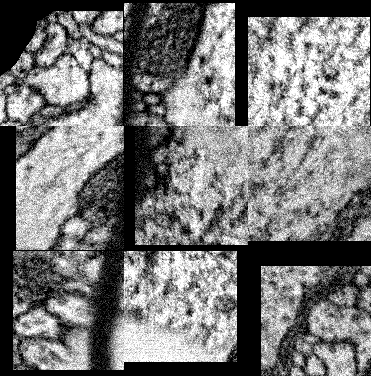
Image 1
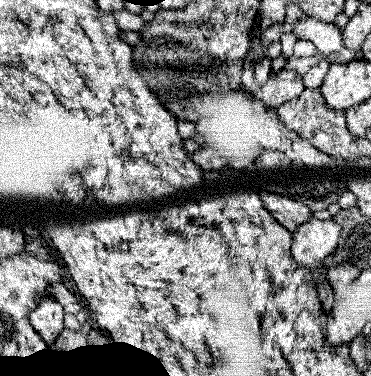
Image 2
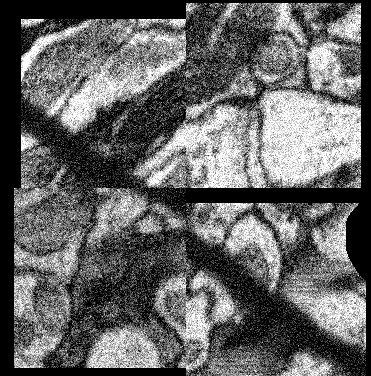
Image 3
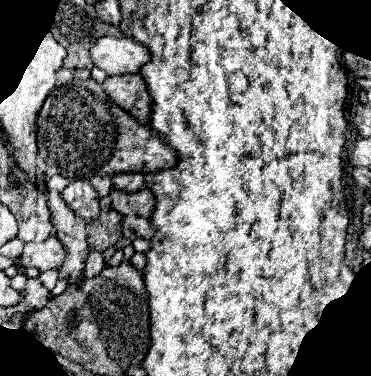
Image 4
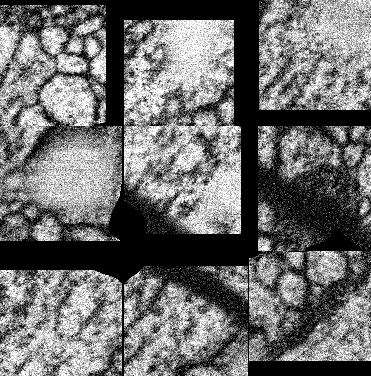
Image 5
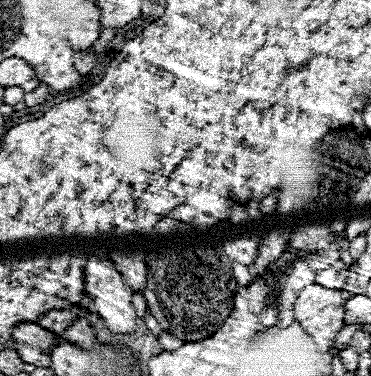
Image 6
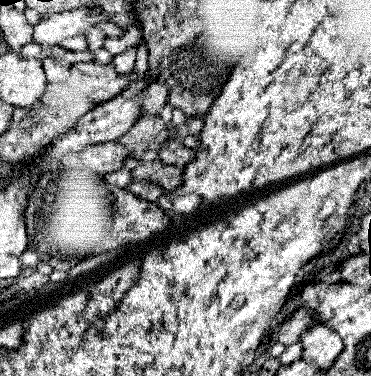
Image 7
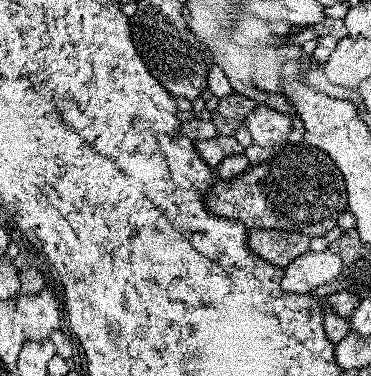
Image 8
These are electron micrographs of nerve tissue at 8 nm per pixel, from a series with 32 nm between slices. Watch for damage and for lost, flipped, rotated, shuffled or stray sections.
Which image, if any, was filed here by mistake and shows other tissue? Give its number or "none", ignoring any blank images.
3

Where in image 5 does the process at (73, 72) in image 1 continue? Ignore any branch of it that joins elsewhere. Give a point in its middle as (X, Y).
(68, 100)

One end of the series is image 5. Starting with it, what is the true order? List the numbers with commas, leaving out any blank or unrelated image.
5, 2, 7, 4, 6, 8, 1

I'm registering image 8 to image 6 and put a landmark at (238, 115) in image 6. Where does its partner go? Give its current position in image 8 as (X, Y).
(97, 122)

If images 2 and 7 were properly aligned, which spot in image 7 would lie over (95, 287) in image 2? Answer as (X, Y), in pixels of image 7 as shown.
(255, 308)

